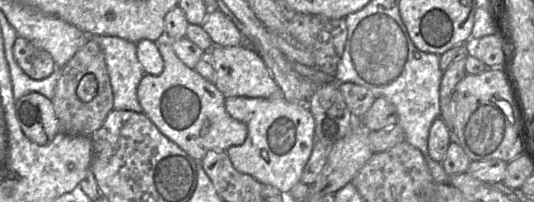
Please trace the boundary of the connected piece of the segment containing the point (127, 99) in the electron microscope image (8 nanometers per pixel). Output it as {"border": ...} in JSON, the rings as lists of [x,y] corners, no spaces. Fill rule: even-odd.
{"border":[[[90,36],[104,52],[113,91],[113,109],[142,112],[137,87],[145,72],[137,58],[136,44],[114,36]]]}

